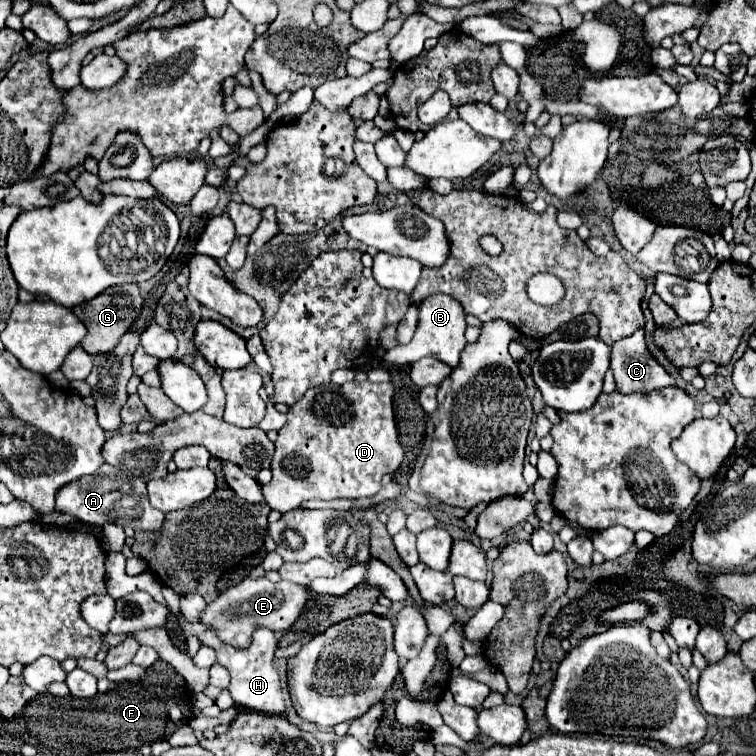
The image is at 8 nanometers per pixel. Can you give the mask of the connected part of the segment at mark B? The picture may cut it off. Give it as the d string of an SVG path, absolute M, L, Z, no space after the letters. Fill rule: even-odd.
M439 292L439 294L431 294L425 300L421 300L421 304L417 308L419 308L419 324L417 324L417 332L415 332L413 340L405 346L391 348L383 356L383 360L401 366L417 362L419 356L433 356L433 358L449 364L451 368L455 368L459 364L459 354L467 344L467 340L465 340L467 322L465 322L463 306L455 298Z

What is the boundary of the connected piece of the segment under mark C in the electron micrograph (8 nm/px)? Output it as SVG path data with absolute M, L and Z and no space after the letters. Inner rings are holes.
M643 328L611 346L611 370L617 392L649 394L657 388L675 386L675 378L647 350Z

